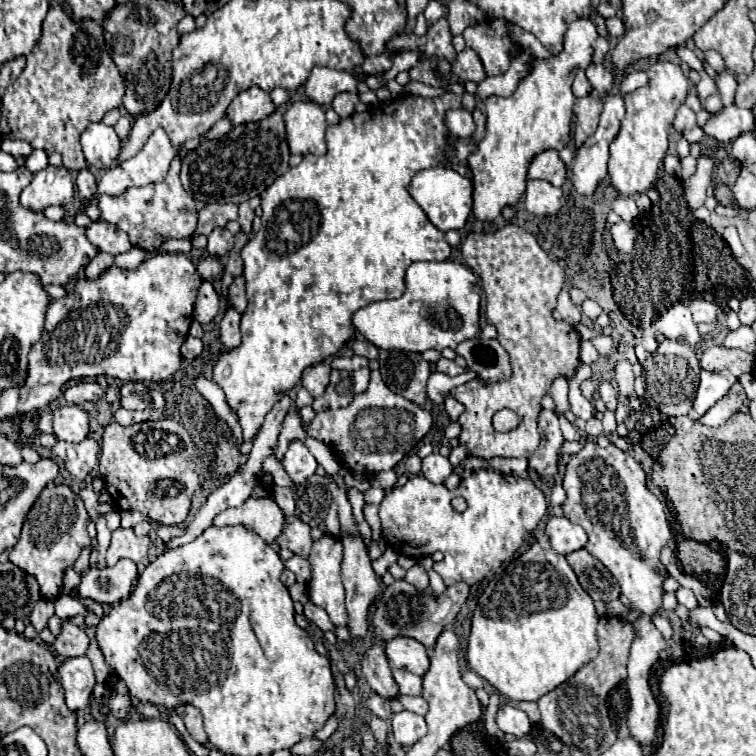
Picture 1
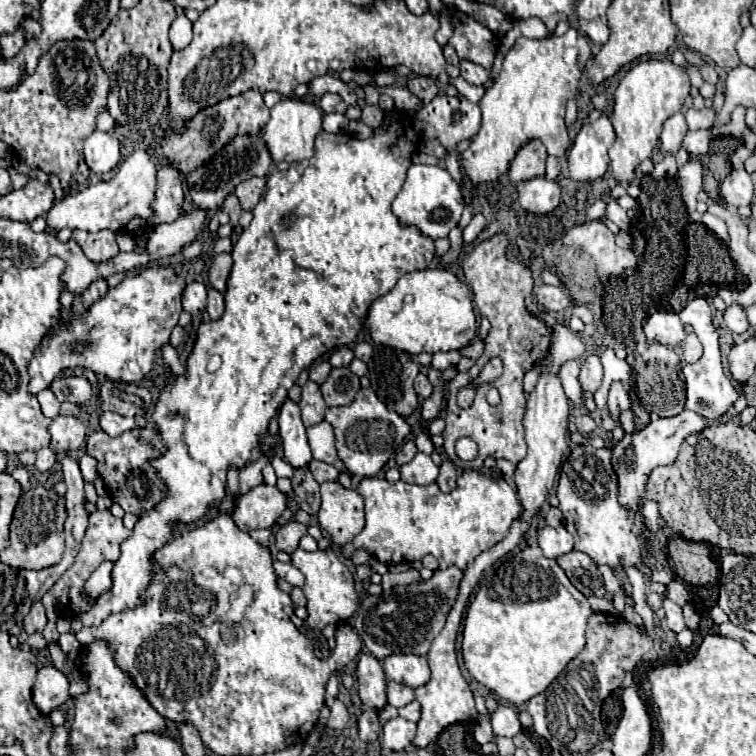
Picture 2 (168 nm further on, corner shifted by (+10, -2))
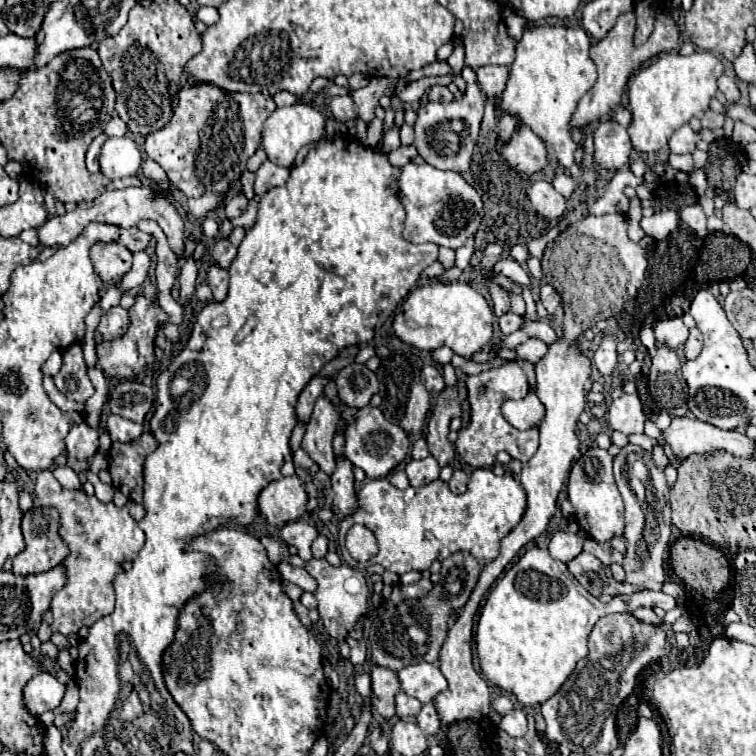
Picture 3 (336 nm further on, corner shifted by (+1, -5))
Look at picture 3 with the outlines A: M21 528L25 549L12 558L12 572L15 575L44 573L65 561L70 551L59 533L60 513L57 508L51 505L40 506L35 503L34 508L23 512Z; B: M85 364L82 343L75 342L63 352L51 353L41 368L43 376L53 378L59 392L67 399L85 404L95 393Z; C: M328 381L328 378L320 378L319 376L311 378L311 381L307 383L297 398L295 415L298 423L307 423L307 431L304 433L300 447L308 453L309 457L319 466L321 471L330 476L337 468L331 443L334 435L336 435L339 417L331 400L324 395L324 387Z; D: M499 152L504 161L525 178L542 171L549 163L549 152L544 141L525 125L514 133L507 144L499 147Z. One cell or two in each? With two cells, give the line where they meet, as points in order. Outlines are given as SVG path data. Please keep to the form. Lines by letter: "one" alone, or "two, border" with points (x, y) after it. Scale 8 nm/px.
A: one
B: two, border (62, 352), (62, 364), (54, 377)
C: two, border (323, 394), (314, 401), (307, 424)
D: one

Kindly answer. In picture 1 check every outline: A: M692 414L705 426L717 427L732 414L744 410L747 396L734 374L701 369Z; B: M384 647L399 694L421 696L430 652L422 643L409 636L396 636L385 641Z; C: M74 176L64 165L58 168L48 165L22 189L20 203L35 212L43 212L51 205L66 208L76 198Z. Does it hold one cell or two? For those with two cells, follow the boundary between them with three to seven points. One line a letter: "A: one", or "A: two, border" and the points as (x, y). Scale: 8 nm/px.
A: two, border (737, 381), (718, 399), (698, 418)
B: two, border (391, 669), (407, 669), (422, 676)
C: one

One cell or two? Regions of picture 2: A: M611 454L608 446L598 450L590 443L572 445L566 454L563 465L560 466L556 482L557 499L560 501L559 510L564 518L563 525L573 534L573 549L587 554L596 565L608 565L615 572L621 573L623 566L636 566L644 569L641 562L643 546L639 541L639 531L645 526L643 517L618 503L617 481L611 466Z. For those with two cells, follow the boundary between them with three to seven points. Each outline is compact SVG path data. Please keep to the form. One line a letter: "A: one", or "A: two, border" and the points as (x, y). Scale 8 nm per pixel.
A: one

